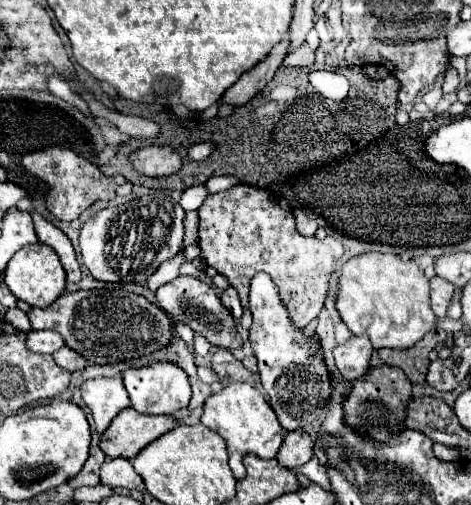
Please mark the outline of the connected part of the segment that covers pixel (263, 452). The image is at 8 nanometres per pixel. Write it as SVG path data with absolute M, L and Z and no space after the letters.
M237 382L237 384L221 388L219 392L213 392L203 404L201 424L215 430L217 434L221 434L223 440L227 442L229 466L237 480L241 480L245 476L245 468L243 468L245 454L255 454L259 458L275 458L277 450L285 438L285 432L283 432L273 408L265 402L261 392L257 392L251 384L245 384L245 382Z

